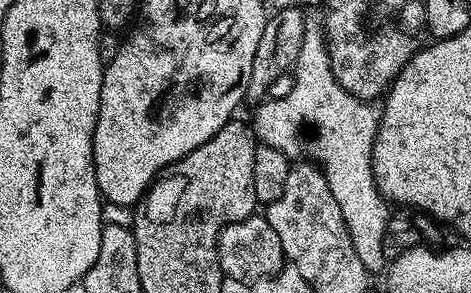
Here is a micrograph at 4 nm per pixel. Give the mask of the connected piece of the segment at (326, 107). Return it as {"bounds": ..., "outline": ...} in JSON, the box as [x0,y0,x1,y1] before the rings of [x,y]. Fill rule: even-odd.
{"bounds":[251,30,391,268],"outline":[[[306,30],[305,49],[297,59],[296,75],[297,80],[294,81],[289,95],[283,96],[282,99],[266,98],[258,106],[262,107],[258,109],[257,116],[251,119],[251,126],[262,144],[279,150],[290,160],[297,161],[304,157],[320,167],[327,177],[327,185],[335,196],[335,202],[343,213],[345,224],[351,233],[351,241],[355,245],[355,253],[367,257],[374,268],[375,266],[384,268],[387,261],[383,257],[383,232],[387,230],[391,204],[382,195],[373,176],[373,142],[377,136],[378,112],[372,111],[369,108],[372,106],[366,100],[356,99],[354,95],[347,93],[347,89],[343,89],[339,81],[335,81],[329,64],[329,50],[325,44],[324,30]]]}

